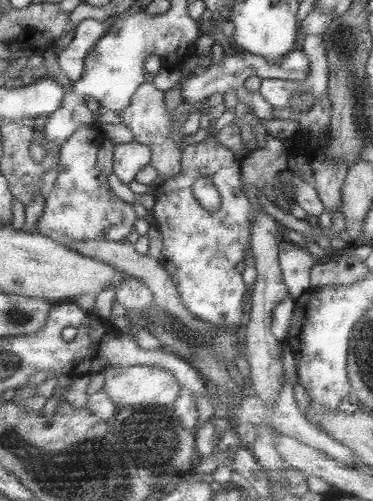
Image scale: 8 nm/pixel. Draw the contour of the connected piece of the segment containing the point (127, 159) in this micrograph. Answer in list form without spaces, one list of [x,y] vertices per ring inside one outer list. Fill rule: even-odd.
[[[136,140],[114,145],[114,174],[129,185],[152,158],[152,147]]]

